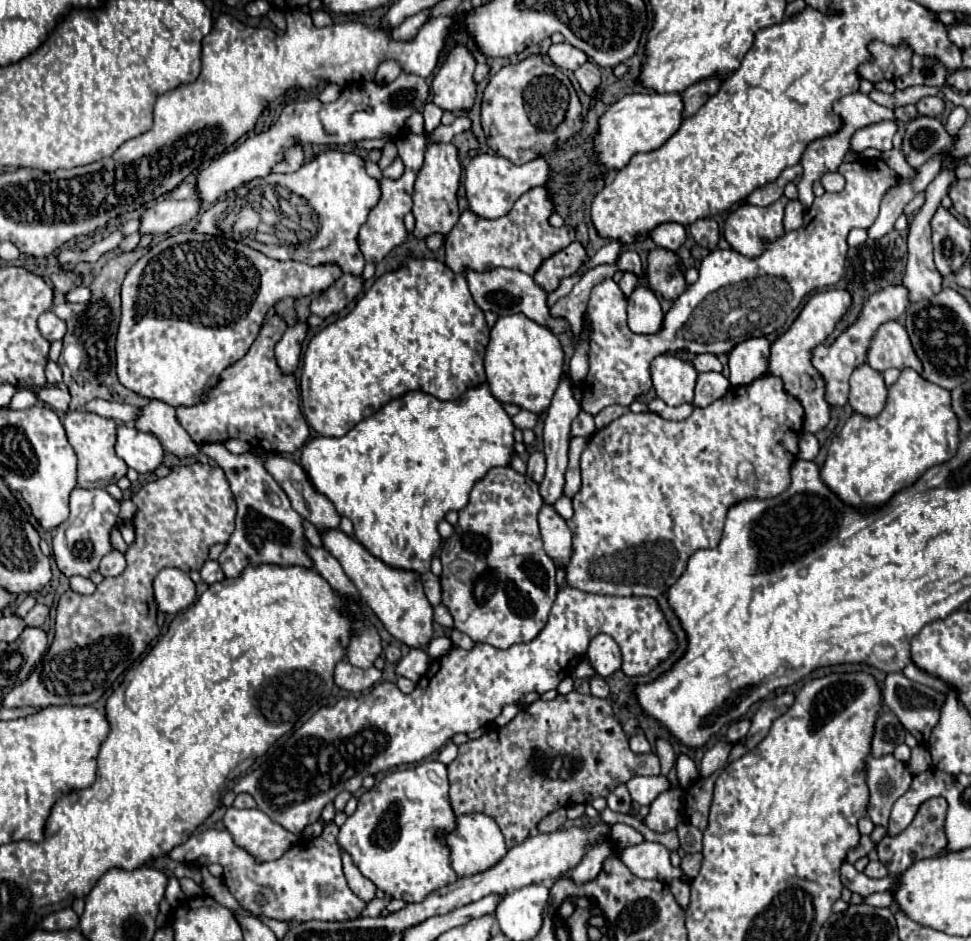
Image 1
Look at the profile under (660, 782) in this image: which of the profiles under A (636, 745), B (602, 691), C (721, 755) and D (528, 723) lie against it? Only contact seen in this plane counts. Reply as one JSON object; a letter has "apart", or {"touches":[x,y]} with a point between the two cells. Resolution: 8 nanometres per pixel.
{"A":"apart","B":"apart","C":"apart","D":{"touches":[641,775]}}

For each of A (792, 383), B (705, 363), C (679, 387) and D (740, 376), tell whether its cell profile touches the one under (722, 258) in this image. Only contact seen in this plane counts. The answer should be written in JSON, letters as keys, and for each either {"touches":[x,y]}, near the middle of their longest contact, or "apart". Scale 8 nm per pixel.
{"A":{"touches":[822,289]},"B":{"touches":[707,352]},"C":{"touches":[650,364]},"D":{"touches":[743,341]}}

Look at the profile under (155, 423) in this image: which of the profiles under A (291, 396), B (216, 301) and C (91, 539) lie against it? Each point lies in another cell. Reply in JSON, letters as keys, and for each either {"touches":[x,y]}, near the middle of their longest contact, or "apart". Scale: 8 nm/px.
{"A":{"touches":[185,429]},"B":{"touches":[164,402]},"C":"apart"}

